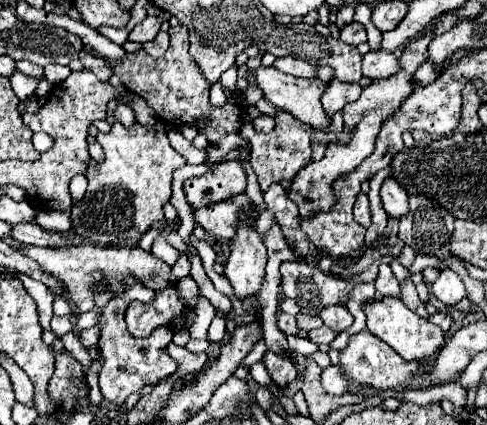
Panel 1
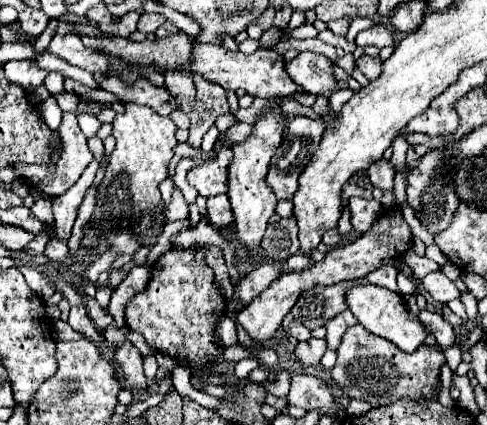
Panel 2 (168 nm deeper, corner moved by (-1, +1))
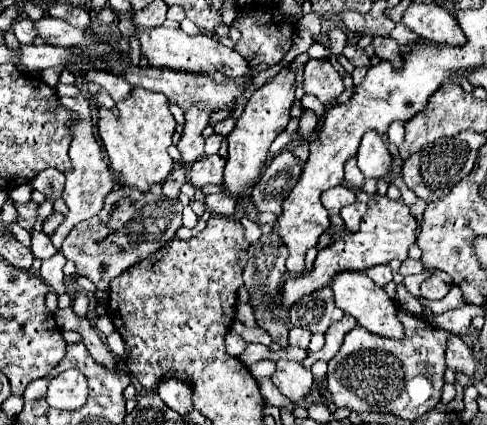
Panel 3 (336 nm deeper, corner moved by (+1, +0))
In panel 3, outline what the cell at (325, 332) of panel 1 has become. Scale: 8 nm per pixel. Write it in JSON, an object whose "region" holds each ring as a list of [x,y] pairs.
{"region":[[[278,360],[276,372],[270,376],[272,384],[292,402],[302,400],[310,386],[312,386],[312,372],[308,372],[302,364],[290,362],[290,360]]]}

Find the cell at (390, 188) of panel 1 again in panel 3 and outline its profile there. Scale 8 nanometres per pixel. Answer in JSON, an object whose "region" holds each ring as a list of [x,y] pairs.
{"region":[[[374,130],[366,132],[362,136],[360,148],[358,148],[358,168],[366,178],[382,178],[388,174],[392,166],[392,154],[388,152],[386,144]]]}

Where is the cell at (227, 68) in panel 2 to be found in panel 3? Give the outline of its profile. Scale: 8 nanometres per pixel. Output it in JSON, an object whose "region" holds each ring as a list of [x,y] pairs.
{"region":[[[136,26],[136,34],[134,36],[140,40],[140,52],[142,52],[142,56],[152,66],[168,66],[168,68],[174,68],[174,70],[198,72],[198,74],[212,74],[212,72],[218,72],[220,70],[228,78],[236,80],[238,84],[244,84],[246,88],[252,84],[252,80],[246,78],[246,72],[248,72],[246,60],[236,50],[226,48],[226,46],[218,44],[216,40],[204,36],[204,34],[188,36],[180,28],[166,28],[166,26],[138,28]]]}

